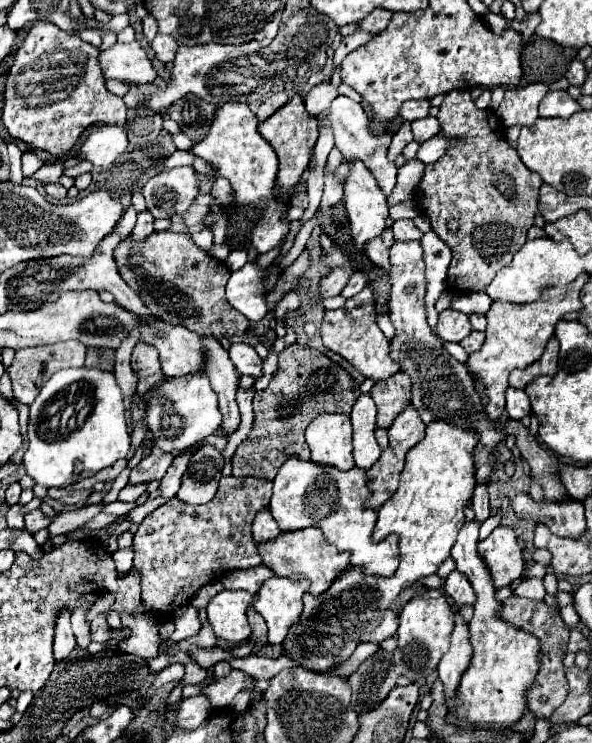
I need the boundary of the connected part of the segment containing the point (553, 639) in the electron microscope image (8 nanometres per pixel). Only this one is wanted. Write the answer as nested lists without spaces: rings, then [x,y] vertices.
[[[511,595],[507,601],[503,601],[503,611],[501,617],[515,627],[533,633],[541,641],[541,669],[537,673],[533,689],[527,693],[529,699],[529,709],[537,719],[547,719],[553,715],[553,711],[565,701],[565,695],[569,693],[569,683],[565,679],[565,669],[563,669],[563,659],[567,653],[567,643],[569,643],[569,627],[563,623],[559,609],[549,607],[543,601],[533,601],[525,597]]]

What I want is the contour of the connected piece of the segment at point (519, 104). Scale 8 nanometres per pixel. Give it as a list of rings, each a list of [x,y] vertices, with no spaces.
[[[531,83],[523,89],[509,89],[505,91],[505,99],[497,109],[499,119],[503,121],[505,127],[511,125],[525,125],[525,127],[533,127],[537,115],[537,107],[541,103],[541,99],[547,95],[547,85],[543,83]]]

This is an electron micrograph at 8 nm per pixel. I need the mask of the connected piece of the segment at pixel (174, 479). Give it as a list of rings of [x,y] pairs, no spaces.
[[[195,445],[189,447],[189,449],[185,449],[185,451],[181,451],[181,453],[175,457],[173,465],[169,467],[169,471],[165,473],[165,477],[161,479],[161,485],[159,485],[161,497],[171,499],[171,497],[177,495],[177,491],[179,491],[179,487],[181,487],[181,477],[183,477],[183,473],[185,473],[189,461],[191,461],[193,451],[195,451]]]

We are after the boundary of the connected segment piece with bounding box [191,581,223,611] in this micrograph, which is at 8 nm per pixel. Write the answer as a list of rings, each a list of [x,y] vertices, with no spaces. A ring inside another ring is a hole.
[[[213,581],[213,583],[207,583],[207,585],[203,585],[195,595],[193,595],[193,599],[191,599],[191,603],[193,603],[193,607],[195,609],[205,609],[207,607],[207,603],[211,601],[211,597],[215,597],[217,593],[221,593],[223,591],[223,585],[221,585],[221,581]]]

